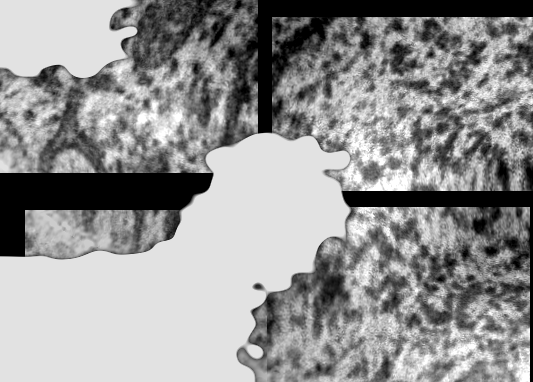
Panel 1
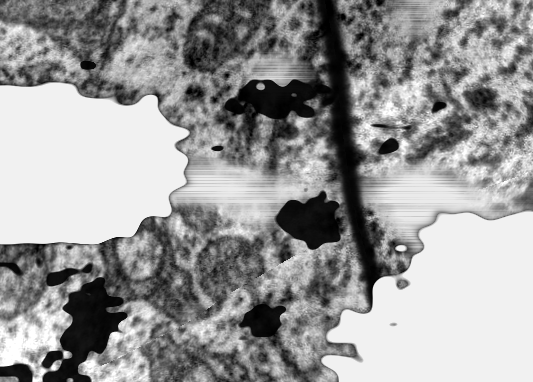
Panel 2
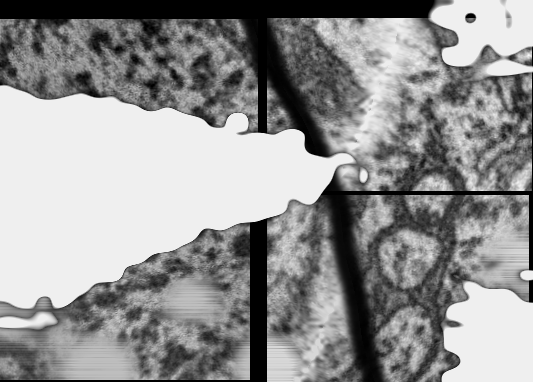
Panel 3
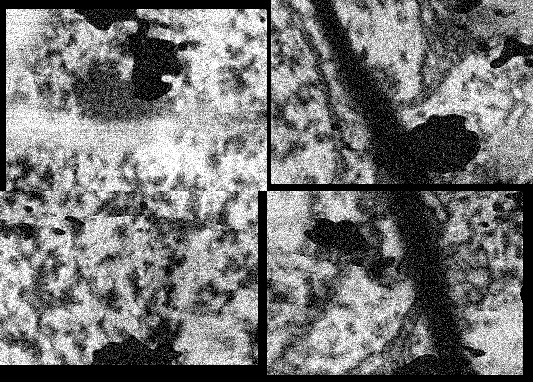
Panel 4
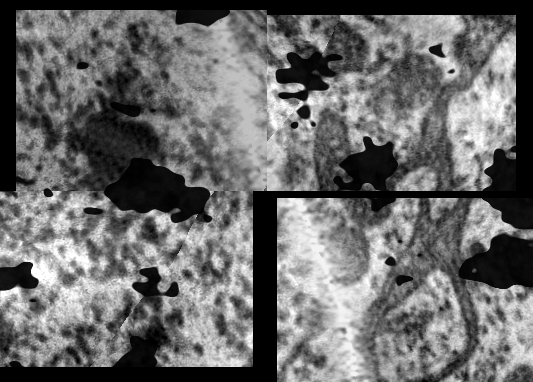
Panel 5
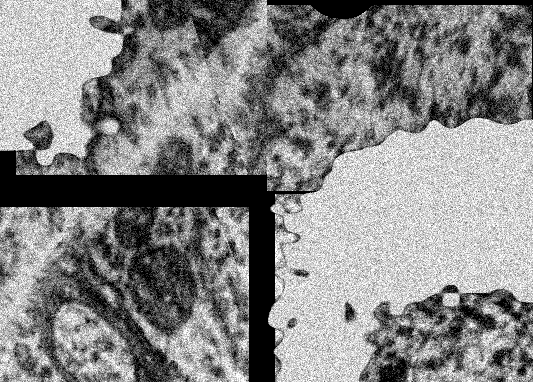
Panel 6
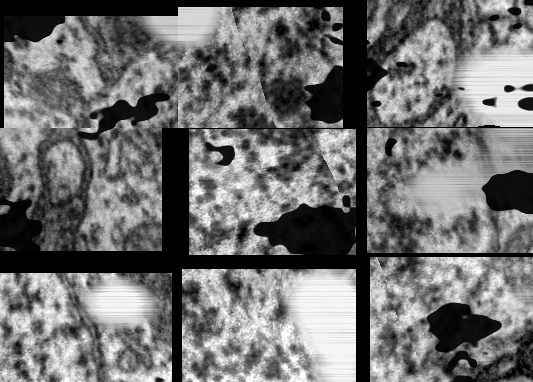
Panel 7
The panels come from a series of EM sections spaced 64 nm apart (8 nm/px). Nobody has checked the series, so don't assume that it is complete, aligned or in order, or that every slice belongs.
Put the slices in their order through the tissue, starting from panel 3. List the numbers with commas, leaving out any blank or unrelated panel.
3, 2, 1, 6, 7, 4, 5

